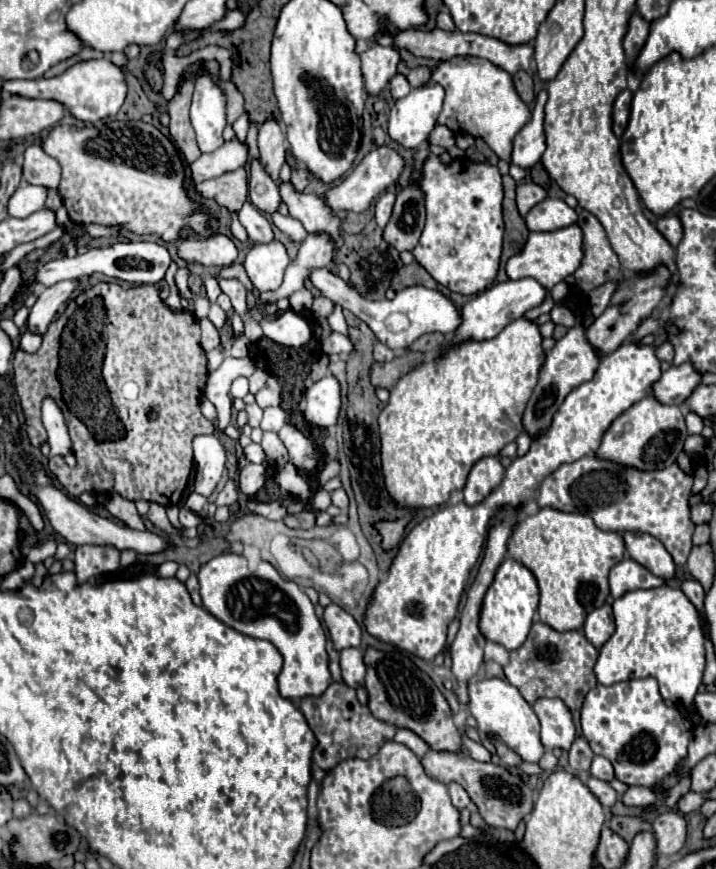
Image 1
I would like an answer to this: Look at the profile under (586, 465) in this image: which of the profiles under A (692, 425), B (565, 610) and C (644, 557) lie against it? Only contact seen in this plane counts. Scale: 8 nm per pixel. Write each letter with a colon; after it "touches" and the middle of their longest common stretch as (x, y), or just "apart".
A: apart
B: touches (582, 514)
C: touches (658, 540)

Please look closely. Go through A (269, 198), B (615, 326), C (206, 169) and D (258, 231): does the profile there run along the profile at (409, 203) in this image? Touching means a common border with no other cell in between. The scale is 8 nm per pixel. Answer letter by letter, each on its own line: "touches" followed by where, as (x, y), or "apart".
A: apart
B: apart
C: apart
D: apart

